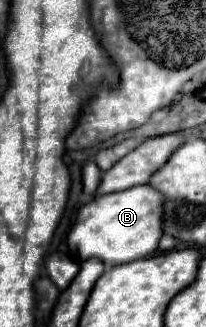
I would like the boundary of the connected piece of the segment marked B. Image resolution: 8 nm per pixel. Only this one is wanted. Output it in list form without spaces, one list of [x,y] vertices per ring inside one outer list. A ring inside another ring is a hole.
[[[148,184],[96,196],[92,202],[80,208],[78,218],[68,234],[68,246],[78,260],[100,258],[106,266],[126,264],[158,250],[158,242],[164,234],[162,216],[164,196]]]

